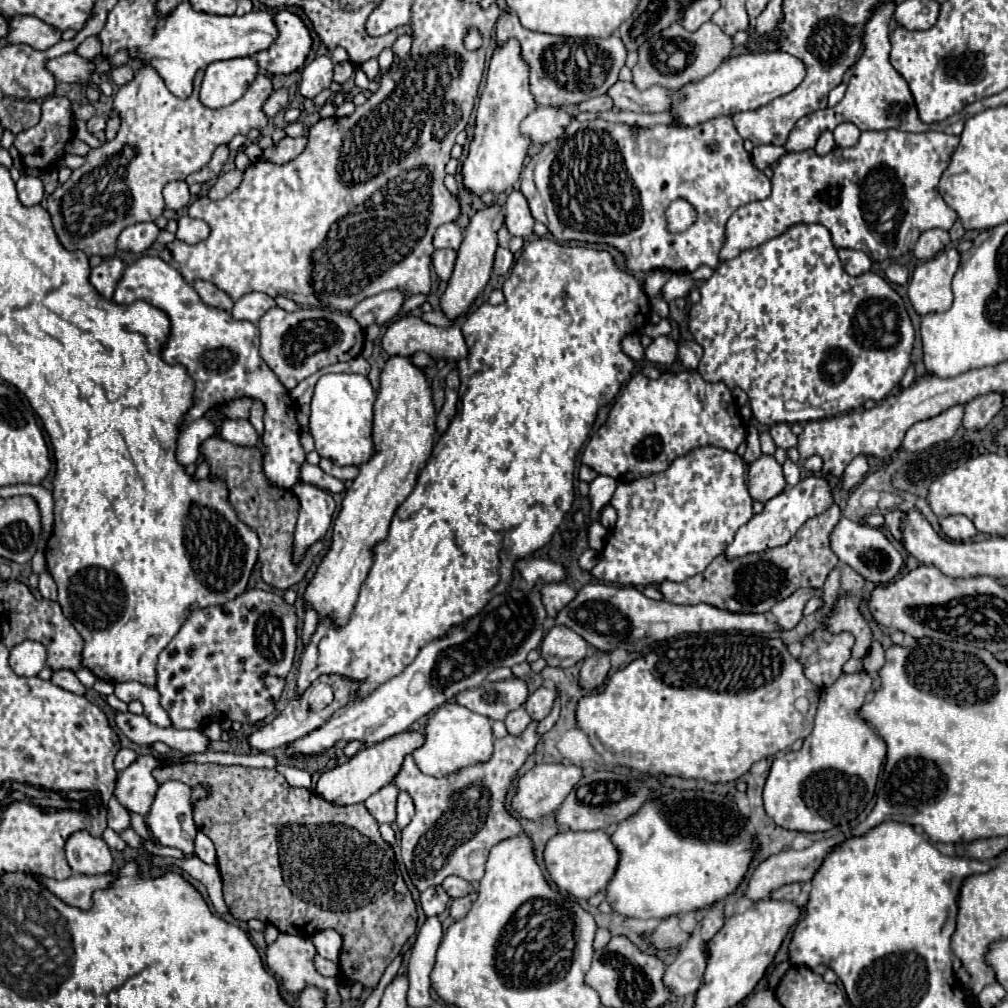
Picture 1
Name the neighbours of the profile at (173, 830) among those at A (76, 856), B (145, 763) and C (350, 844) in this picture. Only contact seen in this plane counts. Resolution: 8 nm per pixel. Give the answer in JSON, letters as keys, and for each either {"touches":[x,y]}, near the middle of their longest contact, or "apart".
{"A":"apart","B":{"touches":[152,800]},"C":{"touches":[176,779]}}

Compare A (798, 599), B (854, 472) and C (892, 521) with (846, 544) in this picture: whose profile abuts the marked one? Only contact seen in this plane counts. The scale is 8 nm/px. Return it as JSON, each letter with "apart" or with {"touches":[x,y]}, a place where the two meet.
{"A":"apart","B":"apart","C":{"touches":[886,532]}}

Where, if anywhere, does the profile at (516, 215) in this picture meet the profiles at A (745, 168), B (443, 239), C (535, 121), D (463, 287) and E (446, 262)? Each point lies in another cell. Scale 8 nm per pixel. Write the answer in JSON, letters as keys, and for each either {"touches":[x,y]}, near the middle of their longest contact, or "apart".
{"A":{"touches":[528,205]},"B":"apart","C":"apart","D":{"touches":[504,215]},"E":"apart"}

